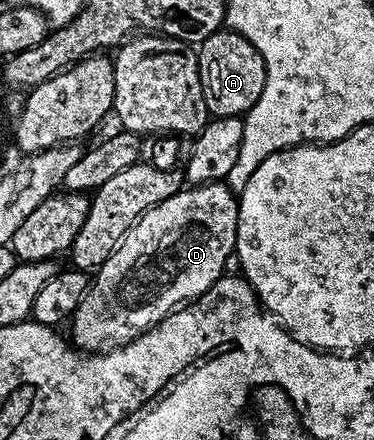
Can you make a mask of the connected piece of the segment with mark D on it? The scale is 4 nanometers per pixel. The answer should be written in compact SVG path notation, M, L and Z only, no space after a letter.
M220 181L186 186L167 197L167 201L159 201L159 205L147 209L143 217L139 217L139 221L127 229L111 257L107 257L107 261L97 268L87 293L73 310L68 324L72 346L86 353L101 353L106 349L124 347L178 307L207 293L207 289L211 289L211 285L215 285L215 281L226 274L227 257L235 253L237 201L238 196L228 182Z

